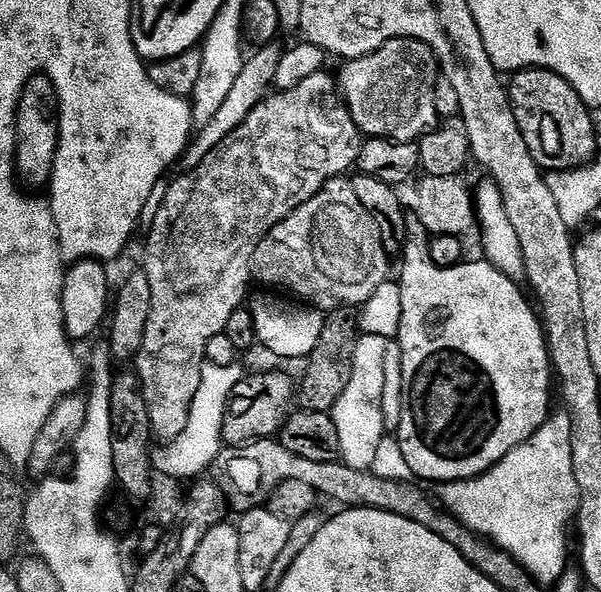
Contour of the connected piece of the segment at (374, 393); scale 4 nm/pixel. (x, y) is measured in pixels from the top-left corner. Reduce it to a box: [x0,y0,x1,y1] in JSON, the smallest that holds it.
[331,335,389,472]

